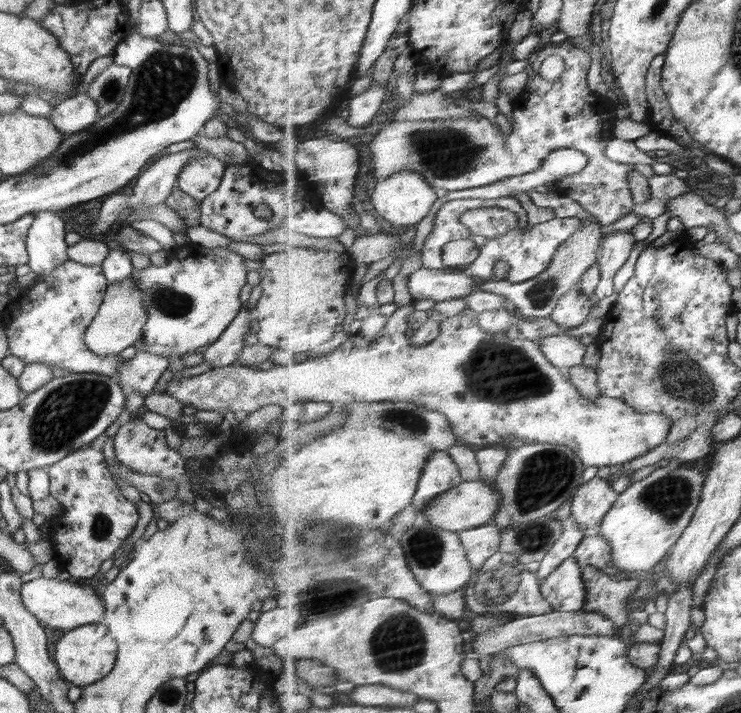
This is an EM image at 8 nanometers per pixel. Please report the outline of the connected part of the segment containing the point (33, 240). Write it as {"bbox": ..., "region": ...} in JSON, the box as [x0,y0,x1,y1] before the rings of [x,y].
{"bbox":[27,211,68,277],"region":[[[52,211],[34,213],[33,223],[27,232],[27,253],[32,272],[50,277],[56,267],[68,261],[65,241],[66,224]]]}

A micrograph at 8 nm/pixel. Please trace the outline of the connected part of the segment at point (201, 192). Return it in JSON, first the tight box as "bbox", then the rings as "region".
{"bbox":[176,155,226,201],"region":[[[213,155],[192,157],[176,180],[176,187],[196,201],[203,201],[218,189],[226,166]]]}

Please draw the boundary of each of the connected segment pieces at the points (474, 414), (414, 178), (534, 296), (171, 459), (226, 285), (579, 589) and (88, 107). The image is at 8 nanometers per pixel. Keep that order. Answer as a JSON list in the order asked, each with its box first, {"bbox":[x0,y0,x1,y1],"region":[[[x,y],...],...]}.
[{"bbox":[164,306,675,466],"region":[[[405,306],[398,307],[395,312],[390,315],[390,322],[384,330],[380,330],[378,334],[351,336],[344,344],[338,347],[334,352],[328,355],[312,354],[304,356],[304,358],[296,366],[288,364],[286,366],[268,365],[264,367],[247,367],[240,364],[232,364],[225,367],[218,367],[210,369],[208,372],[197,374],[194,376],[187,376],[179,378],[177,381],[170,381],[166,384],[164,393],[166,395],[174,396],[180,400],[184,407],[194,407],[198,411],[216,411],[223,415],[228,414],[229,411],[238,415],[254,413],[264,406],[269,404],[276,404],[280,407],[287,407],[289,404],[296,406],[302,401],[324,401],[331,402],[335,405],[349,405],[356,401],[366,402],[384,402],[384,401],[400,401],[400,402],[416,402],[420,406],[426,406],[432,411],[439,411],[446,414],[453,426],[454,432],[459,438],[461,444],[471,445],[475,448],[506,446],[510,449],[518,448],[520,445],[528,442],[530,444],[536,442],[552,442],[558,444],[566,444],[576,451],[576,454],[582,458],[584,464],[587,466],[614,466],[614,464],[625,464],[637,459],[639,456],[644,456],[647,452],[653,451],[655,448],[666,443],[670,433],[673,430],[675,422],[668,415],[660,413],[640,413],[636,408],[632,408],[625,400],[620,398],[612,398],[608,396],[600,397],[598,400],[592,400],[590,397],[584,396],[580,389],[575,385],[570,377],[565,373],[564,368],[557,367],[552,364],[545,352],[541,348],[541,343],[535,340],[526,340],[517,338],[511,340],[506,335],[506,332],[491,333],[482,328],[480,324],[479,313],[462,314],[453,317],[443,317],[442,334],[424,346],[416,346],[406,336],[406,329],[410,325],[406,317],[409,315],[406,312]]]},{"bbox":[372,170,438,227],"region":[[[404,170],[400,174],[391,176],[389,179],[380,180],[373,194],[372,204],[377,212],[388,220],[394,227],[414,226],[422,222],[434,208],[438,194],[429,180],[420,172]]]},{"bbox":[479,217,603,319],"region":[[[596,217],[584,219],[583,223],[585,226],[572,236],[569,242],[563,244],[561,250],[554,256],[550,269],[542,273],[541,276],[522,282],[512,282],[506,279],[501,281],[482,280],[483,282],[479,282],[480,290],[507,296],[514,310],[524,319],[552,317],[561,298],[582,281],[586,272],[590,268],[594,268],[601,257],[603,224]]]},{"bbox":[113,418,196,505],"region":[[[135,418],[122,425],[113,436],[115,456],[124,466],[144,474],[161,476],[166,480],[172,479],[178,483],[177,498],[194,505],[196,493],[190,489],[190,475],[188,463],[176,450],[166,444],[166,435],[163,430],[150,428],[141,418]]]},{"bbox":[133,242,249,360],"region":[[[188,242],[178,250],[172,249],[166,265],[135,270],[133,273],[149,316],[138,350],[171,360],[212,344],[243,307],[240,298],[248,293],[246,278],[249,271],[244,260],[231,249],[206,248]]]},{"bbox":[541,556,589,611],"region":[[[575,556],[562,563],[556,572],[542,582],[541,589],[556,611],[584,611],[589,599],[584,571]]]},{"bbox":[48,92,98,137],"region":[[[86,92],[72,94],[53,107],[48,120],[65,137],[86,131],[94,121],[98,121],[96,101]]]}]

